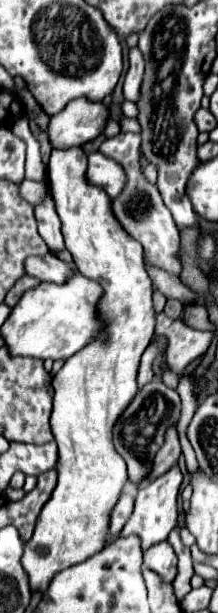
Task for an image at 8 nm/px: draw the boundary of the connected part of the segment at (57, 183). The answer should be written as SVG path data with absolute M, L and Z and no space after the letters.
M80 146L54 148L48 164L48 180L50 180L52 198L56 202L56 212L62 220L66 250L72 254L76 268L90 280L100 282L104 290L104 294L98 300L98 318L104 324L104 328L92 342L88 342L80 352L76 352L76 356L70 356L64 368L52 380L54 410L52 410L50 424L52 424L54 440L58 444L58 462L56 462L58 484L38 516L32 538L24 546L22 566L28 574L32 592L46 592L52 578L58 572L84 562L86 558L98 554L106 546L112 508L116 506L124 486L128 484L126 464L112 444L112 428L122 416L124 408L128 408L128 404L138 394L138 386L136 386L138 364L144 348L150 344L150 338L154 336L154 318L156 318L156 312L152 308L154 284L144 266L142 248L120 228L120 224L116 224L112 210L108 208L110 196L102 188L90 186L86 182L84 150Z

